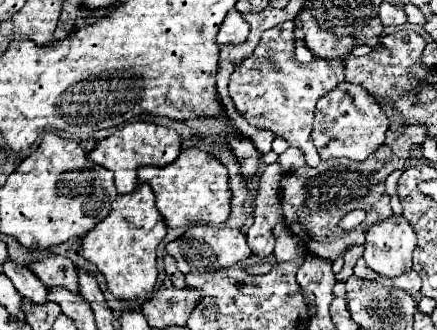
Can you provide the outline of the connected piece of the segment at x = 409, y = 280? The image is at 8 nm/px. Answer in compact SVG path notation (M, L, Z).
M407 271L407 275L401 275L401 277L395 277L395 279L387 279L385 283L387 283L387 285L397 285L397 287L401 287L401 289L407 289L409 295L419 293L419 287L421 287L419 277L417 277L415 271Z

